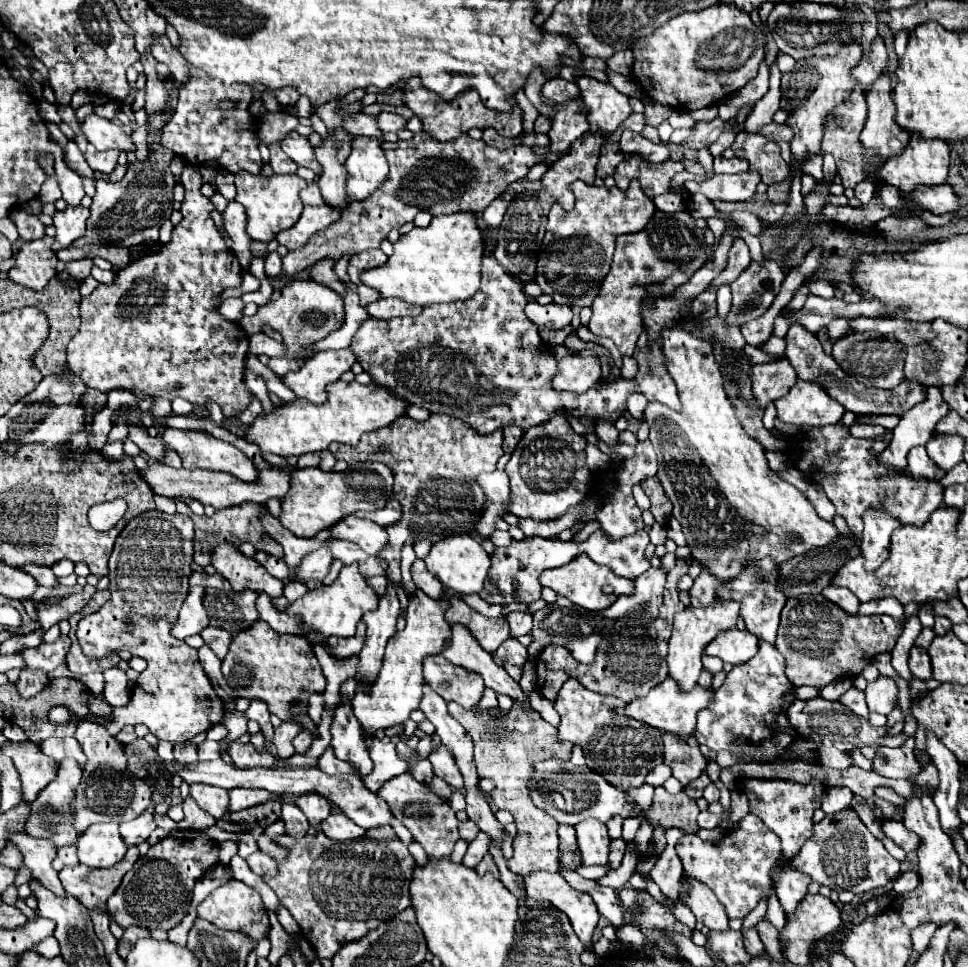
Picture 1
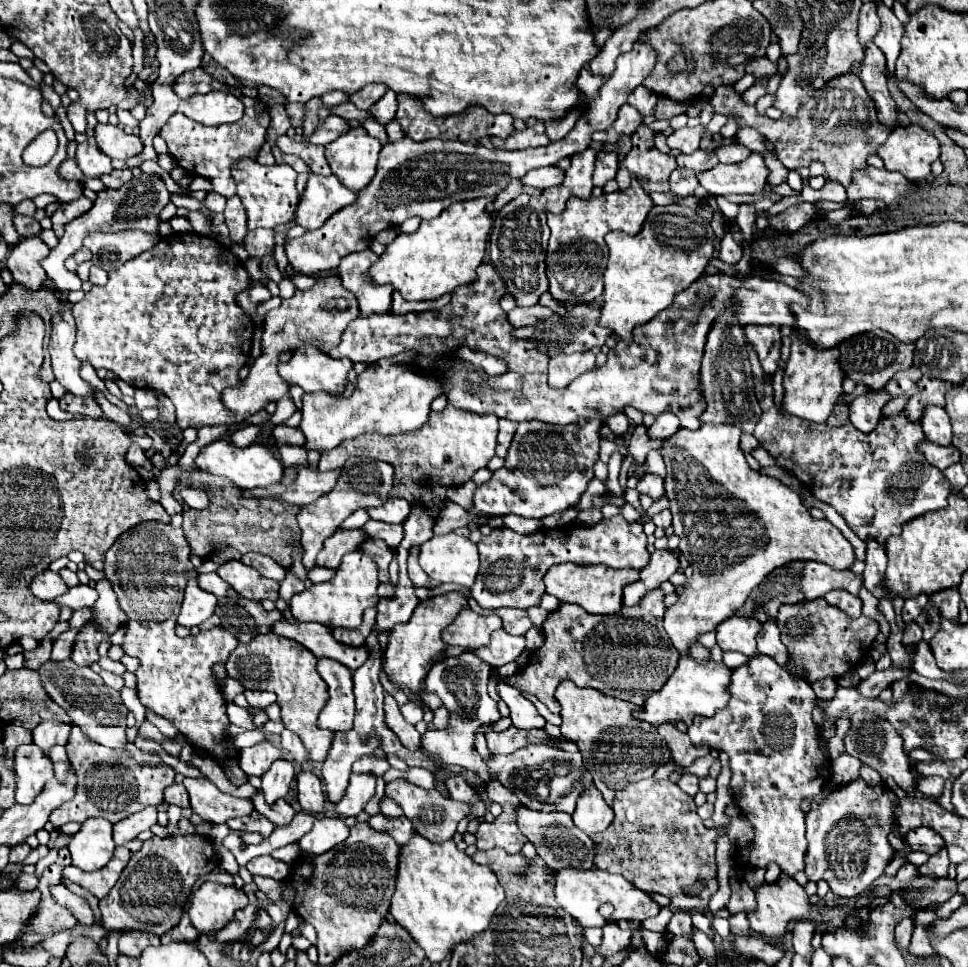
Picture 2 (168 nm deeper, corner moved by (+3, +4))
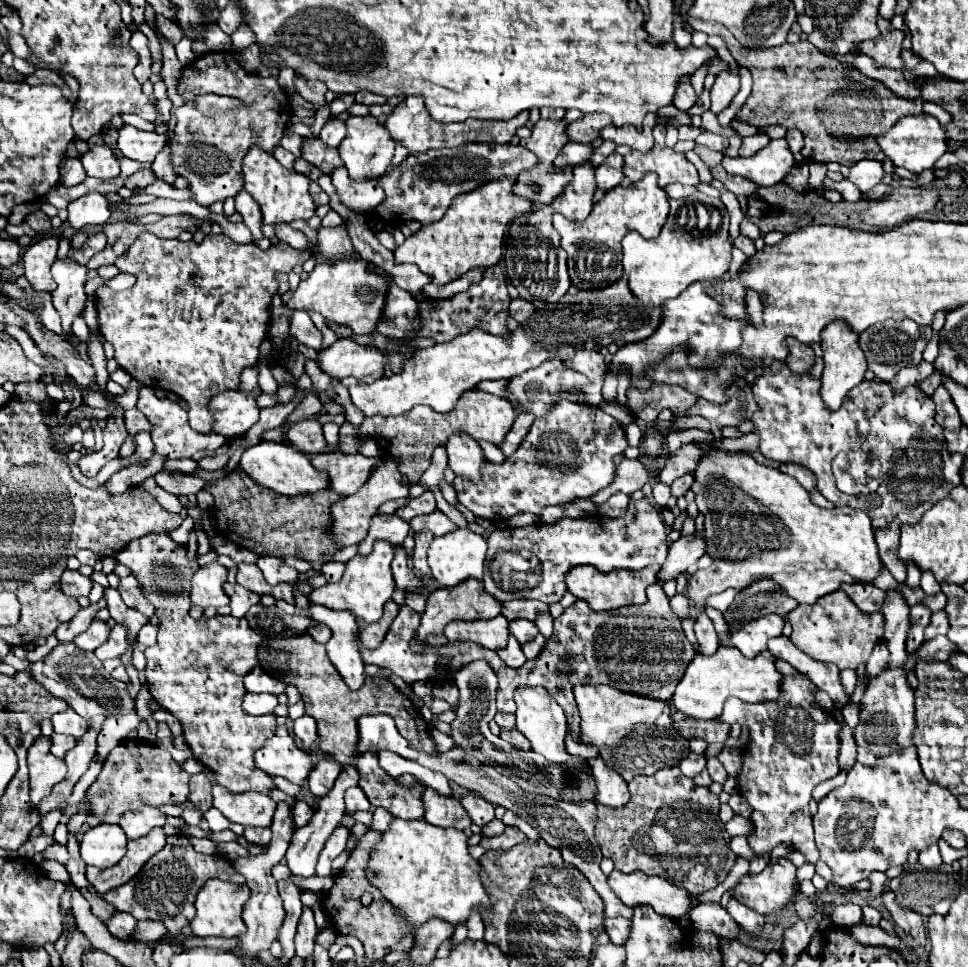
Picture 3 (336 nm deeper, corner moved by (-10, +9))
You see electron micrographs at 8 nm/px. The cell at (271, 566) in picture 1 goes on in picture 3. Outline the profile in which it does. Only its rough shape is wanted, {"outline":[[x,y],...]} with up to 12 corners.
{"outline":[[264,555],[258,567],[268,585],[296,583],[298,571]]}

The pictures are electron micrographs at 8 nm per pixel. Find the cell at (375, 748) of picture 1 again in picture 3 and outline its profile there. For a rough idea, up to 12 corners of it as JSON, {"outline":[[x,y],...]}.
{"outline":[[358,787],[346,789],[346,813],[368,811],[370,801]]}

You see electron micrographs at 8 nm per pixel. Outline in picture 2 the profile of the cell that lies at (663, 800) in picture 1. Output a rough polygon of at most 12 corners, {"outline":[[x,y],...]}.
{"outline":[[669,780],[613,800],[595,864],[679,910],[717,892],[717,832]]}

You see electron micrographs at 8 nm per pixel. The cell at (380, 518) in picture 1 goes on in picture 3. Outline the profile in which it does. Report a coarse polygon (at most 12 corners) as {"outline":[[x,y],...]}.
{"outline":[[430,491],[418,499],[410,499],[396,515],[410,521],[412,517],[436,511]]}

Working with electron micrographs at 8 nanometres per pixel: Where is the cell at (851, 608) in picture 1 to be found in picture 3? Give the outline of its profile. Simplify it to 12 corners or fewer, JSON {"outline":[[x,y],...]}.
{"outline":[[844,583],[842,591],[870,615],[882,609],[886,591]]}

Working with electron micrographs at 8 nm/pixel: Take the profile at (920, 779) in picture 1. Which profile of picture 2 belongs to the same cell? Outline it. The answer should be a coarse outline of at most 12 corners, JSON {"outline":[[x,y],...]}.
{"outline":[[925,776],[917,782],[917,790],[931,800],[943,792],[945,780]]}

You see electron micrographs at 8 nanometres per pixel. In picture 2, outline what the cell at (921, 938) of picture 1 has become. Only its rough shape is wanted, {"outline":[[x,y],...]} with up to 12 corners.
{"outline":[[905,918],[895,928],[895,940],[903,950],[911,944],[913,918]]}

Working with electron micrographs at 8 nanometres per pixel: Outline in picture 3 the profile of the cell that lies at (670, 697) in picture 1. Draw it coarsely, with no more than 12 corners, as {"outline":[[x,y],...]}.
{"outline":[[770,651],[696,655],[674,693],[686,717],[716,719],[728,697],[776,701]]}

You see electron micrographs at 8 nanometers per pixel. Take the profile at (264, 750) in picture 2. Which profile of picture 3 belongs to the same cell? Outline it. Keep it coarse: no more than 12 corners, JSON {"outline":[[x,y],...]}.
{"outline":[[290,735],[270,737],[254,761],[264,773],[302,785],[310,753]]}

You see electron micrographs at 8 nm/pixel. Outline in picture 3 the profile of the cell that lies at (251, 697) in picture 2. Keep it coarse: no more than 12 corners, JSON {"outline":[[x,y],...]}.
{"outline":[[256,665],[244,685],[250,693],[284,691],[262,665]]}

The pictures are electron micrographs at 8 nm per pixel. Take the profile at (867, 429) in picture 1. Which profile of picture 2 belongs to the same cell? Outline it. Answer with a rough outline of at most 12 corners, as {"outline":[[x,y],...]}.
{"outline":[[889,394],[859,396],[849,406],[849,420],[861,432],[879,424]]}

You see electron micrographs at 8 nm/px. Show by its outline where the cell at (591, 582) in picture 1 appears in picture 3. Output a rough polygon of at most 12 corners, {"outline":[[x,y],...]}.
{"outline":[[660,565],[600,573],[568,573],[568,591],[592,611],[646,603]]}

